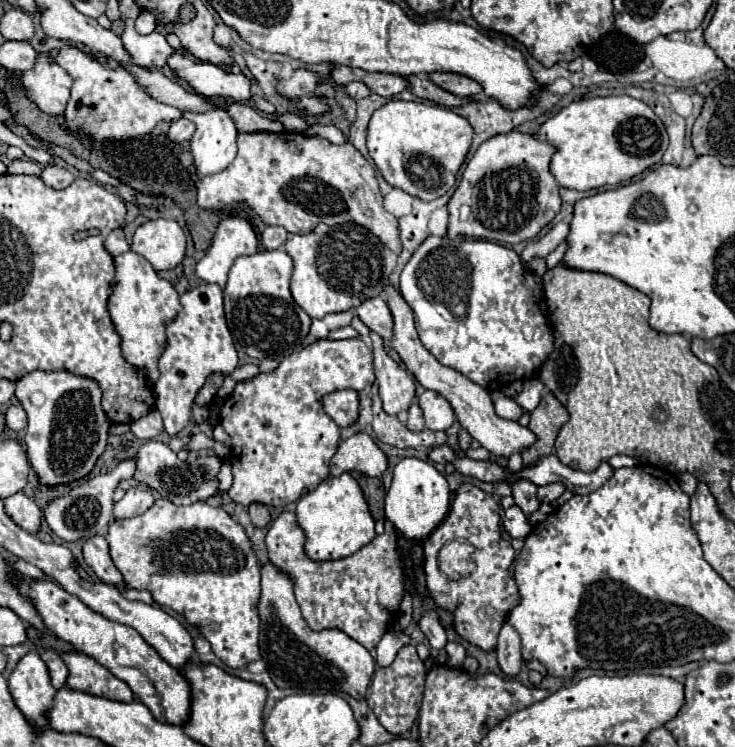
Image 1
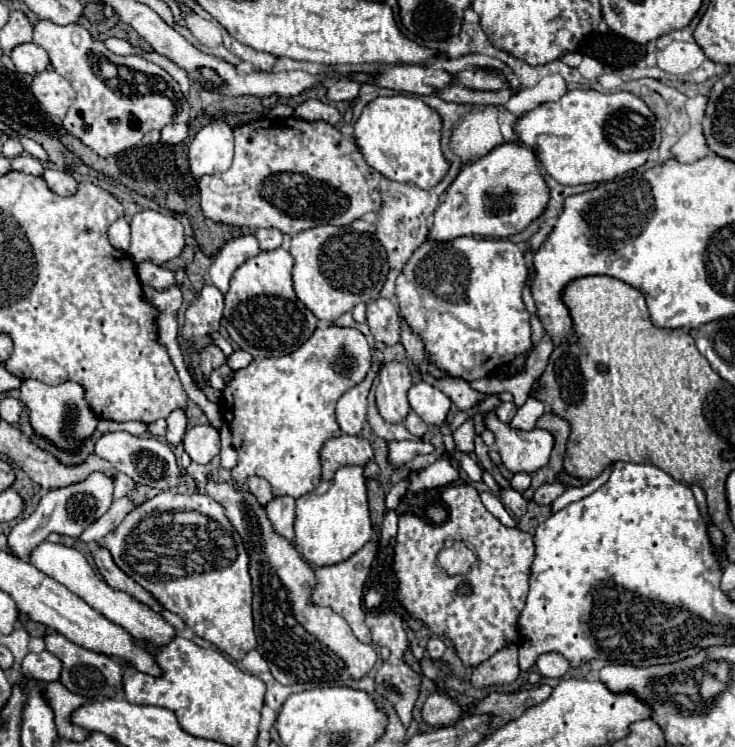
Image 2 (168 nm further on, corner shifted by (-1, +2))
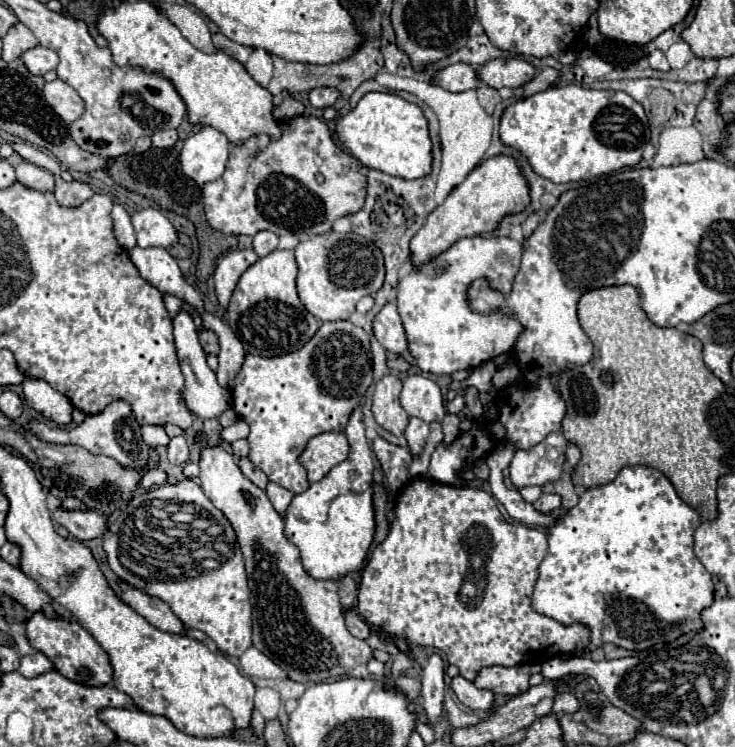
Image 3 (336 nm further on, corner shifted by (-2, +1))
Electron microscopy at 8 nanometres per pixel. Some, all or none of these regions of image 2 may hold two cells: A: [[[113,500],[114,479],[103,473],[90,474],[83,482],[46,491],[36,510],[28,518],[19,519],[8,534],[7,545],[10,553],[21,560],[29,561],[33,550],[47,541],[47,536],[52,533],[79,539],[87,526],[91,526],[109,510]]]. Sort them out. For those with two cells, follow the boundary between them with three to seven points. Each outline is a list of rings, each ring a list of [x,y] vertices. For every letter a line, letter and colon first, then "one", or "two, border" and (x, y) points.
A: one

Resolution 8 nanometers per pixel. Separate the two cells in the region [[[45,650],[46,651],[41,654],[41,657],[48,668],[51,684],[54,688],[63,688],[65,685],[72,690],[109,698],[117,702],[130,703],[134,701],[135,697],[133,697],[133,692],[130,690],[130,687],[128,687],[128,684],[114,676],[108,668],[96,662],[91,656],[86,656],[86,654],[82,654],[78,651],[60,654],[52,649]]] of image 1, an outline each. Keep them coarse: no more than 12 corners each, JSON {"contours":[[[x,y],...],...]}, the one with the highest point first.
{"contours":[[[60,653],[41,654],[54,688],[66,685],[69,670]],[[62,653],[66,687],[117,702],[128,684],[91,656]]]}

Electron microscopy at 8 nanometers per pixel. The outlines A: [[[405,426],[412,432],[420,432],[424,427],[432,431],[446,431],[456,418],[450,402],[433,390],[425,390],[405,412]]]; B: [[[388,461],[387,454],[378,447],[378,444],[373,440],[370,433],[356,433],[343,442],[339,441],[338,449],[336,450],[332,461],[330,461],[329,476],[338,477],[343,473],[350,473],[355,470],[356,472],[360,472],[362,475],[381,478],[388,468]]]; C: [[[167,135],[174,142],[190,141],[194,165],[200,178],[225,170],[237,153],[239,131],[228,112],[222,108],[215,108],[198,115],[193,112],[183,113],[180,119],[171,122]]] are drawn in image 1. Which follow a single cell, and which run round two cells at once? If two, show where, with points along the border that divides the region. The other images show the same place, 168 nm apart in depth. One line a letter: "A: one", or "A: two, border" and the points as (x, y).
A: two, border (416, 400), (423, 413), (425, 426)
B: one
C: two, border (183, 115), (194, 124), (190, 140)

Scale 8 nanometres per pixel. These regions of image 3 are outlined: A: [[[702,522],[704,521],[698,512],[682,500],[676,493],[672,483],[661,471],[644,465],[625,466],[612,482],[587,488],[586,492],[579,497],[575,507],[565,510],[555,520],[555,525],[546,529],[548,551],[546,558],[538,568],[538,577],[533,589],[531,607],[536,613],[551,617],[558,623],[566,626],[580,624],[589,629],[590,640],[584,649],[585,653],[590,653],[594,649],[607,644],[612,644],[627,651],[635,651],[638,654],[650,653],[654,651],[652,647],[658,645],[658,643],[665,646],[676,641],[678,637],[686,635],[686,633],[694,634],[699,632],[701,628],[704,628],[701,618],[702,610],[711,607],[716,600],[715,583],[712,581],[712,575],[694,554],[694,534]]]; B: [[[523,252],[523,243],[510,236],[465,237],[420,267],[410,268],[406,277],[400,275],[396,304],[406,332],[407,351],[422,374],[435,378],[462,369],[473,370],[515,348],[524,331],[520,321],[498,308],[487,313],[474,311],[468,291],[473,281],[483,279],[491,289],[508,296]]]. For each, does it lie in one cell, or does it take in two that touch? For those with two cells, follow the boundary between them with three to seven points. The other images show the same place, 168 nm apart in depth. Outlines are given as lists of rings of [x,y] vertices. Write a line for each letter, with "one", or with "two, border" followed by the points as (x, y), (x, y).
A: one
B: one

